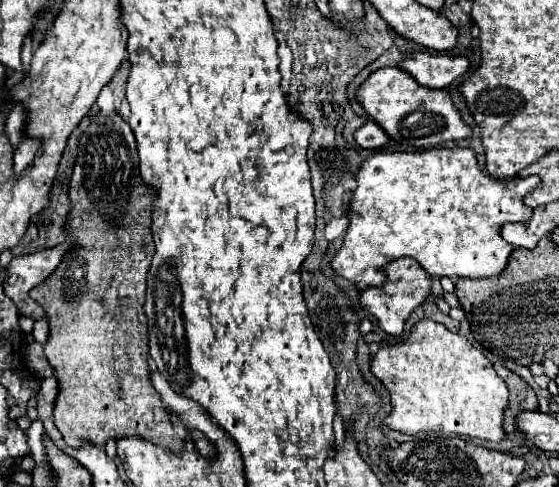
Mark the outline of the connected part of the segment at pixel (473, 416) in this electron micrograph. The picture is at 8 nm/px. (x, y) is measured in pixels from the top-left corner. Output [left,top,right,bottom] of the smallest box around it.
[372,320,508,442]

